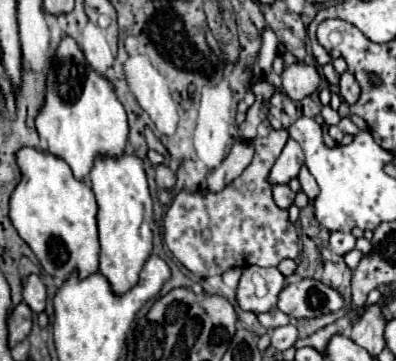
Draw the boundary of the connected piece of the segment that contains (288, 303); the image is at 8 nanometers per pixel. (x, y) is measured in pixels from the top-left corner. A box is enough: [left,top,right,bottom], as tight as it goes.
[278,278,344,320]

